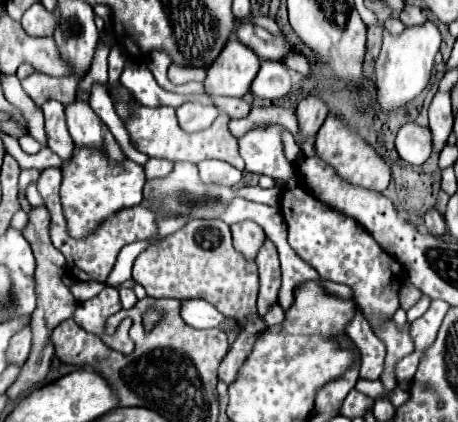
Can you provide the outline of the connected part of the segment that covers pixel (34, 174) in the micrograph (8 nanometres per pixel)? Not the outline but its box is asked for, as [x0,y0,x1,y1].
[18,169,42,197]

